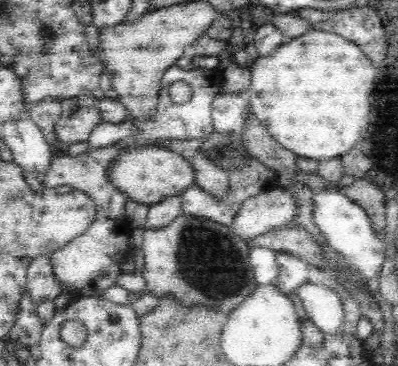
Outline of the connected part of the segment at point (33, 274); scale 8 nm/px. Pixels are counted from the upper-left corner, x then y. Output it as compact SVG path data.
M39 255L29 263L26 276L26 291L34 306L45 300L54 301L63 290L55 280L50 255Z

